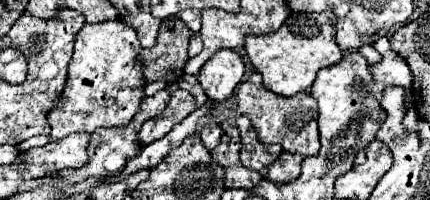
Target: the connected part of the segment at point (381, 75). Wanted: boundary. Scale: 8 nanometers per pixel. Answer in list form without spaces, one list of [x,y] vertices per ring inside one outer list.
[[[380,37],[374,43],[376,51],[382,55],[382,61],[374,67],[370,67],[372,75],[374,75],[374,83],[370,85],[370,93],[380,101],[384,87],[388,85],[400,85],[404,89],[412,87],[412,73],[408,69],[408,63],[392,51],[390,47],[390,39],[388,37]]]

